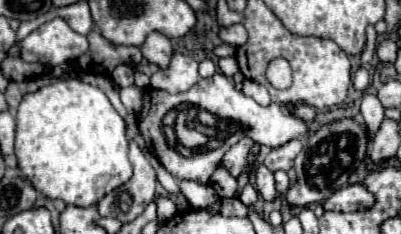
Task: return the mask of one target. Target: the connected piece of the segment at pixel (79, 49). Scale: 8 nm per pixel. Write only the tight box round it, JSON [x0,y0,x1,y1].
[19,18,87,68]

